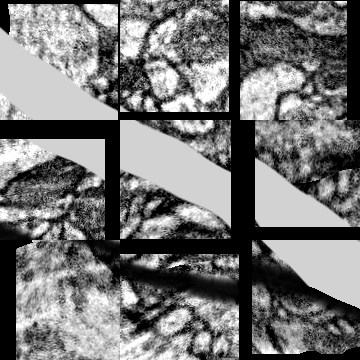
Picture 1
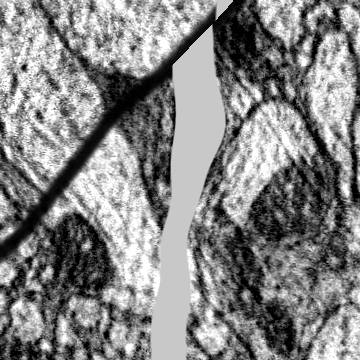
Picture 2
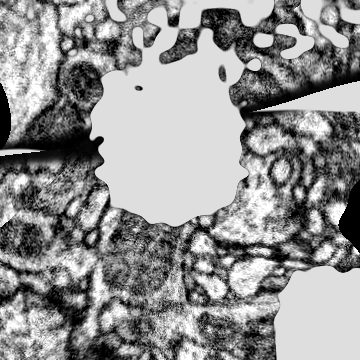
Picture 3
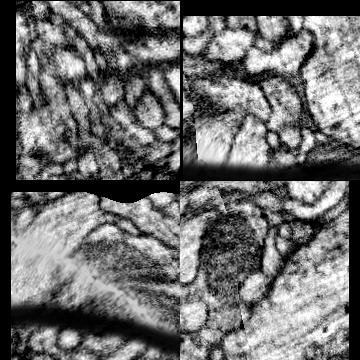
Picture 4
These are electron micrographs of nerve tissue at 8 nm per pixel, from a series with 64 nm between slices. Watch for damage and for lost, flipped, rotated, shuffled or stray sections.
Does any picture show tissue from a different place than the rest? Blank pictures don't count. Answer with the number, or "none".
2

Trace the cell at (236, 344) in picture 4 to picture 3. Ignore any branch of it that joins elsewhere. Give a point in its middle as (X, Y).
(112, 313)

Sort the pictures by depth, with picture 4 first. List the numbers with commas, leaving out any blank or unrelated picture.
4, 1, 3

